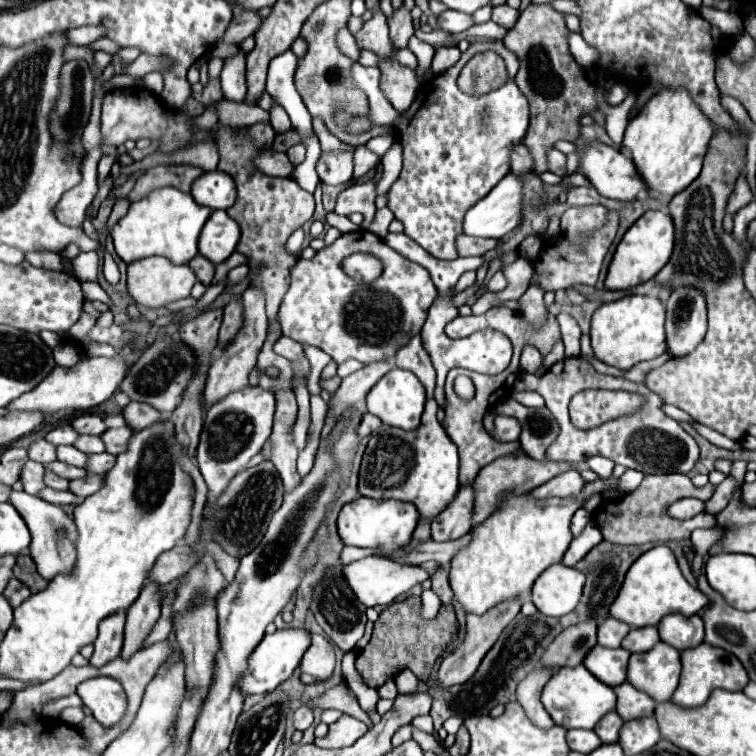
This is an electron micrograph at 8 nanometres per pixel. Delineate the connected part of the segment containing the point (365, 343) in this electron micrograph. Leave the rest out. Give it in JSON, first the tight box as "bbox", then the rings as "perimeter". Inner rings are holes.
{"bbox":[278,230,438,364],"perimeter":[[[366,230],[342,234],[310,260],[298,258],[290,272],[292,282],[278,312],[282,334],[324,350],[336,364],[350,358],[364,364],[394,360],[398,348],[422,330],[426,312],[438,292],[426,268],[406,260],[382,238]],[[356,252],[372,254],[382,262],[382,274],[374,282],[354,280],[342,270],[342,260]]]}

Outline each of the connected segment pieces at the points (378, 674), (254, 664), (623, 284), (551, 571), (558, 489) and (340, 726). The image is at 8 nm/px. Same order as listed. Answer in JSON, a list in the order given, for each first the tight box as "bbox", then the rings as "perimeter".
[{"bbox":[356,596,458,688],"perimeter":[[[410,596],[402,602],[390,604],[386,610],[380,612],[378,620],[374,622],[374,634],[372,640],[364,650],[358,652],[356,658],[356,670],[362,676],[364,684],[370,688],[380,688],[388,678],[398,676],[398,672],[410,668],[414,676],[422,682],[430,678],[430,672],[436,664],[436,660],[444,654],[446,646],[454,640],[458,632],[456,612],[452,604],[442,604],[436,618],[426,620],[420,614],[422,600],[418,596]]]},{"bbox":[238,628,310,696],"perimeter":[[[286,628],[286,630],[276,630],[274,634],[266,634],[260,644],[254,648],[254,652],[248,658],[248,668],[242,672],[242,678],[238,680],[238,690],[244,696],[250,694],[266,694],[278,688],[284,680],[290,678],[294,668],[300,664],[306,648],[310,646],[310,634],[308,630],[298,630],[298,628]]]},{"bbox":[604,210,674,290],"perimeter":[[[666,210],[646,212],[642,218],[634,222],[634,226],[620,240],[612,256],[608,274],[606,274],[606,282],[604,282],[606,288],[608,290],[628,290],[642,282],[648,282],[670,260],[672,248],[674,248],[674,224],[670,220],[670,214]]]},{"bbox":[532,564,584,616],"perimeter":[[[554,564],[532,586],[532,602],[544,616],[564,616],[576,608],[582,596],[584,574],[576,568]]]},{"bbox":[532,470,584,498],"perimeter":[[[568,470],[564,474],[554,476],[552,480],[548,480],[546,484],[538,486],[536,490],[532,490],[534,498],[550,498],[550,496],[560,496],[560,498],[568,498],[568,496],[578,496],[584,488],[584,480],[576,470]]]},{"bbox":[316,716,366,748],"perimeter":[[[342,716],[338,722],[328,726],[328,734],[324,738],[316,738],[316,746],[322,748],[346,748],[352,746],[360,736],[366,734],[366,724],[352,718],[352,716]]]}]

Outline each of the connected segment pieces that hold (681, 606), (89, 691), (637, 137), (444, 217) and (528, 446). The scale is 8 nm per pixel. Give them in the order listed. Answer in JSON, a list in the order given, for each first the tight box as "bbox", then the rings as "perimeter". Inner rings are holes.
[{"bbox":[610,544,708,628],"perimeter":[[[660,544],[644,552],[630,566],[622,582],[622,588],[614,604],[610,606],[610,616],[620,622],[626,622],[632,628],[642,628],[642,626],[656,626],[662,620],[662,616],[672,612],[680,612],[684,616],[698,614],[706,604],[708,604],[708,598],[698,588],[690,586],[688,580],[682,576],[672,550]]]},{"bbox":[76,676,126,726],"perimeter":[[[96,676],[90,680],[84,680],[76,694],[82,698],[84,706],[90,708],[92,716],[104,724],[114,726],[126,712],[126,694],[118,680]]]},{"bbox":[624,88,714,204],"perimeter":[[[664,88],[628,122],[624,148],[630,152],[638,172],[646,180],[650,196],[668,204],[674,194],[682,192],[700,174],[712,134],[714,124],[704,116],[686,88]]]},{"bbox":[336,40,530,260],"perimeter":[[[476,40],[470,42],[468,50],[460,56],[460,60],[448,68],[442,74],[436,74],[434,78],[430,78],[428,82],[424,82],[418,88],[416,100],[412,102],[412,106],[404,112],[394,110],[394,106],[384,98],[384,94],[380,92],[380,70],[378,68],[364,68],[358,62],[352,68],[352,76],[354,82],[358,84],[358,88],[362,88],[368,96],[370,102],[370,118],[367,123],[361,117],[346,116],[346,112],[336,112],[336,120],[338,124],[342,124],[348,132],[360,134],[364,131],[362,127],[370,128],[370,122],[380,122],[386,126],[394,126],[396,130],[396,140],[402,146],[402,172],[398,176],[398,180],[390,186],[388,190],[388,208],[394,212],[396,220],[400,220],[404,224],[404,234],[410,236],[414,242],[418,242],[426,252],[430,252],[436,258],[448,258],[454,260],[458,258],[456,252],[456,238],[462,234],[462,222],[464,222],[464,214],[478,202],[482,200],[496,184],[498,180],[502,180],[508,172],[510,172],[510,152],[512,146],[520,144],[526,136],[528,130],[528,120],[530,120],[530,108],[528,108],[528,100],[526,96],[518,90],[518,86],[510,80],[506,82],[502,88],[482,94],[482,96],[468,96],[464,94],[458,84],[456,78],[462,70],[462,66],[468,62],[468,58],[472,58],[476,52],[484,52],[484,50],[494,50],[500,52],[500,56],[506,60],[506,68],[510,76],[516,76],[518,68],[520,68],[520,60],[514,52],[510,52],[504,42],[500,40]]]},{"bbox":[496,398,560,460],"perimeter":[[[512,398],[498,404],[496,410],[498,414],[518,418],[518,422],[522,424],[522,434],[518,440],[522,450],[534,460],[544,460],[548,446],[558,438],[560,432],[560,426],[552,412],[548,408],[524,408]]]}]

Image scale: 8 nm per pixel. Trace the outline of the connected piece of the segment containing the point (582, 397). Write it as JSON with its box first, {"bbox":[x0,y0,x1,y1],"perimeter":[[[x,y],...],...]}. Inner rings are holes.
{"bbox":[569,389,642,428],"perimeter":[[[589,389],[572,398],[569,414],[578,428],[594,428],[606,420],[636,412],[640,406],[642,398],[638,394]]]}

